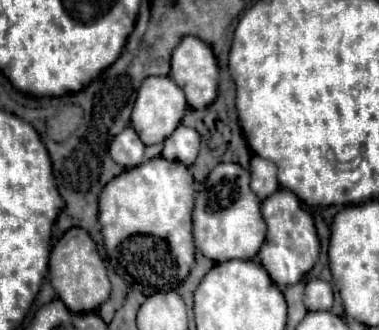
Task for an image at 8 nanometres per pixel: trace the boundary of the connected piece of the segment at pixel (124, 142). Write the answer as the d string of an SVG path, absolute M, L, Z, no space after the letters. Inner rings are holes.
M131 127L123 129L123 133L119 133L109 147L113 161L125 169L139 165L143 161L143 151L145 151L145 145L139 141L137 133Z

